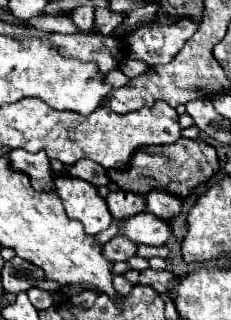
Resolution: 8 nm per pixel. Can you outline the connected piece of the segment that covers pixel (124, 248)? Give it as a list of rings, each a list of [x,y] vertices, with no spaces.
[[[117,235],[107,245],[103,245],[103,255],[109,261],[113,261],[113,263],[117,263],[117,261],[129,261],[131,257],[137,255],[137,243],[129,241],[123,235]]]

